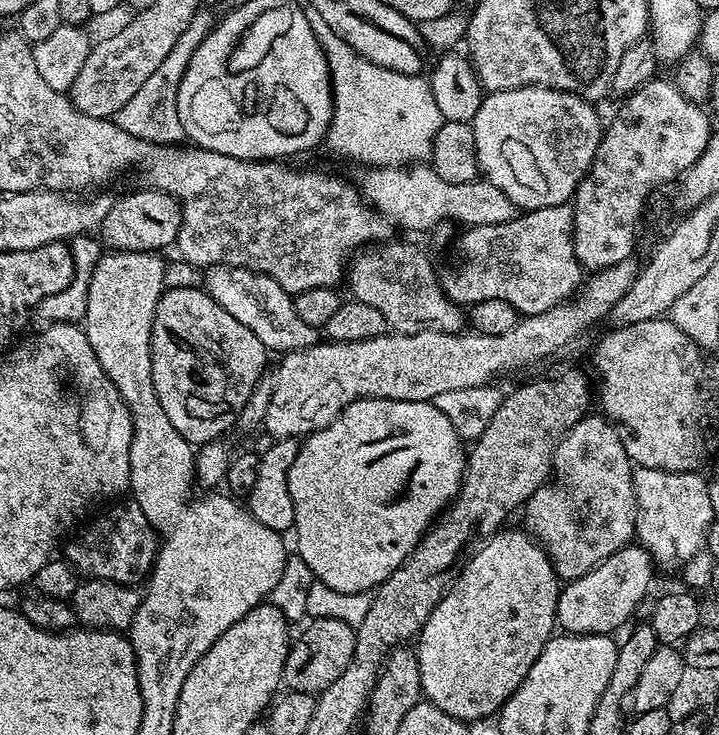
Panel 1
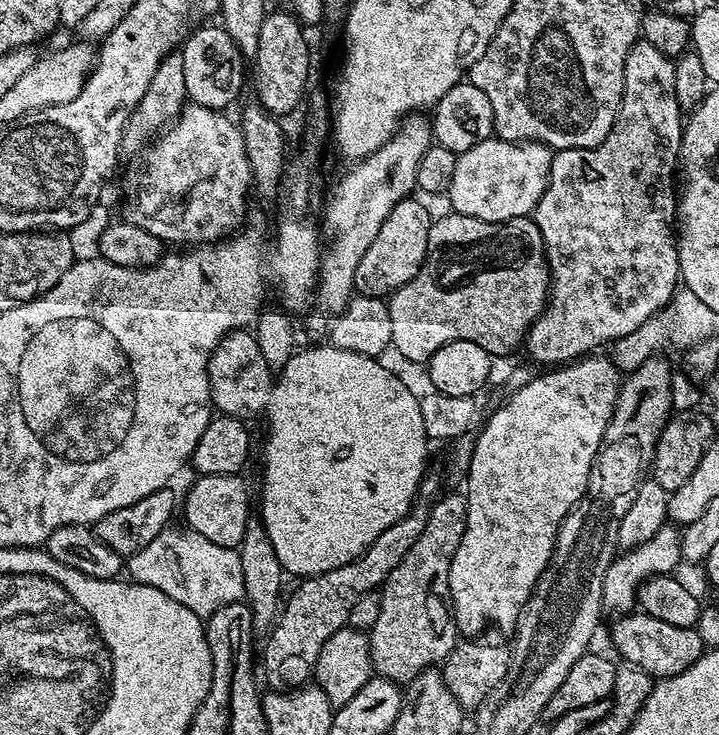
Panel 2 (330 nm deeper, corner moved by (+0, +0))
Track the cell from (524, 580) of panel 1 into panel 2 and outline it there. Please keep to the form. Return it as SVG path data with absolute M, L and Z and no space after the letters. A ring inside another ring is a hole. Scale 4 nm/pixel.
M589 354L563 366L541 371L544 372L541 376L540 374L533 375L532 380L511 393L513 396L485 422L484 429L478 432L476 445L473 448L473 457L470 458L469 468L466 473L466 481L468 480L468 488L466 487L466 495L468 497L466 530L462 534L462 542L458 542L458 550L454 550L454 558L450 562L450 578L448 579L452 615L456 618L457 629L465 637L479 637L479 632L487 624L493 624L494 627L501 628L502 631L508 633L515 629L521 608L532 597L532 591L538 582L538 578L546 570L548 563L552 561L556 535L562 526L562 522L567 518L568 512L572 507L584 497L592 463L598 454L598 446L602 442L602 434L606 434L606 426L614 414L614 406L622 383L622 376L617 369L617 365L611 359L608 361L606 357L600 355L604 354Z

